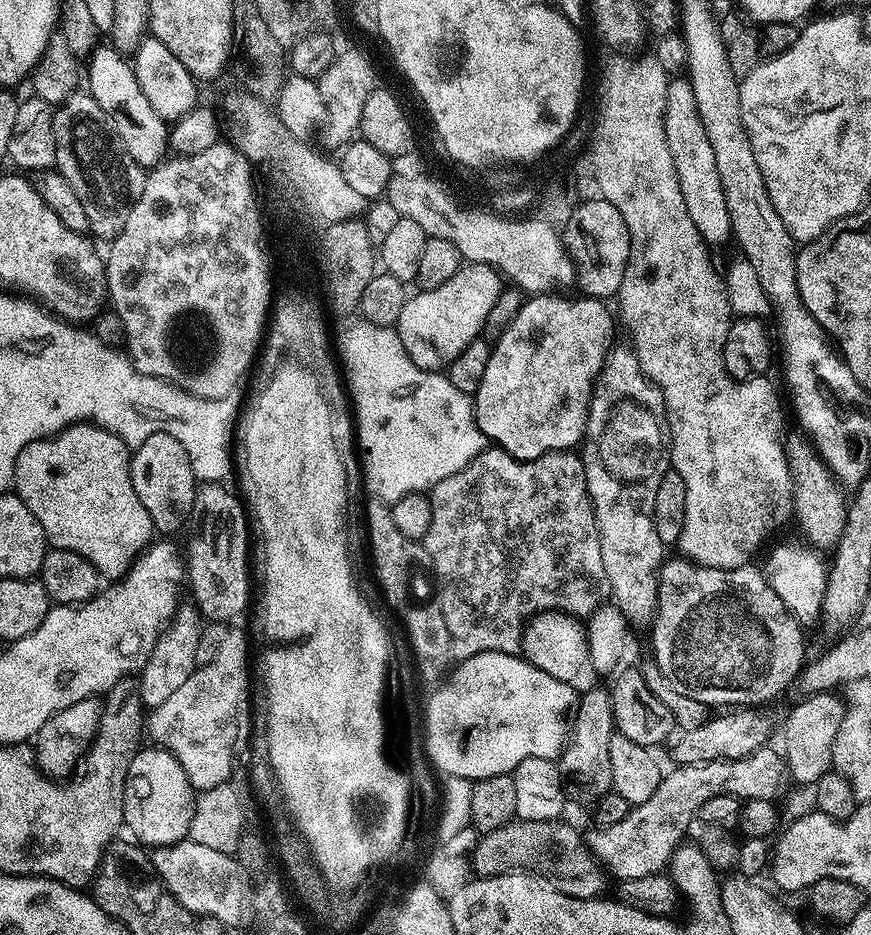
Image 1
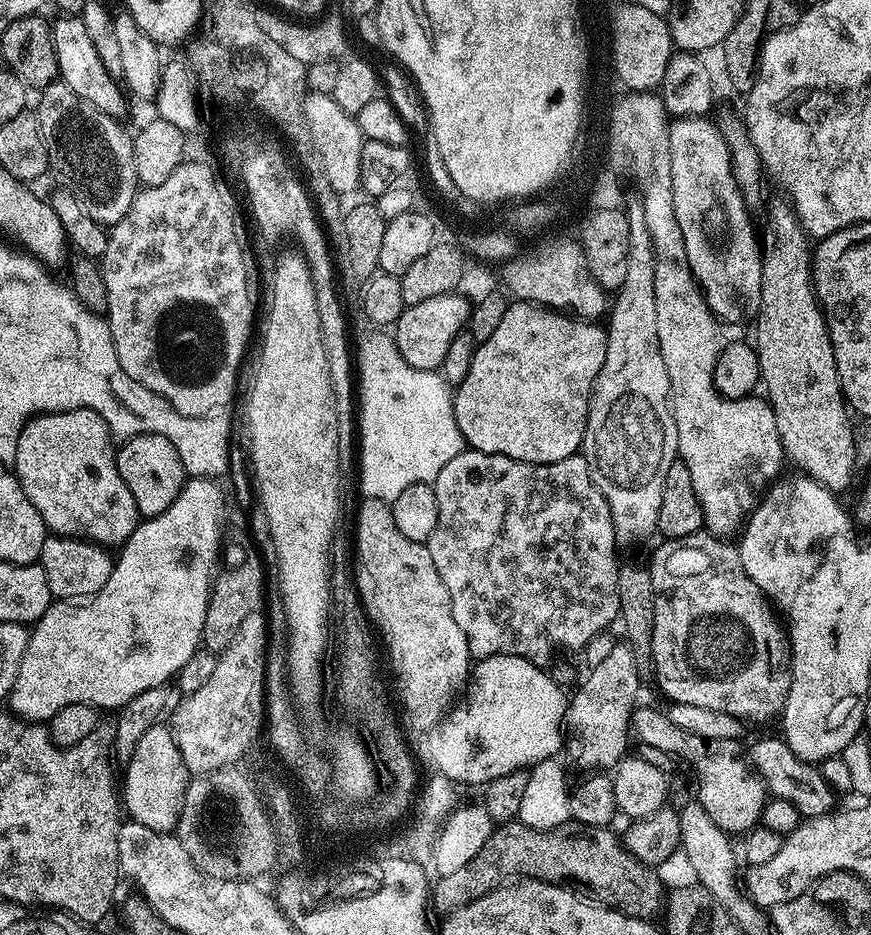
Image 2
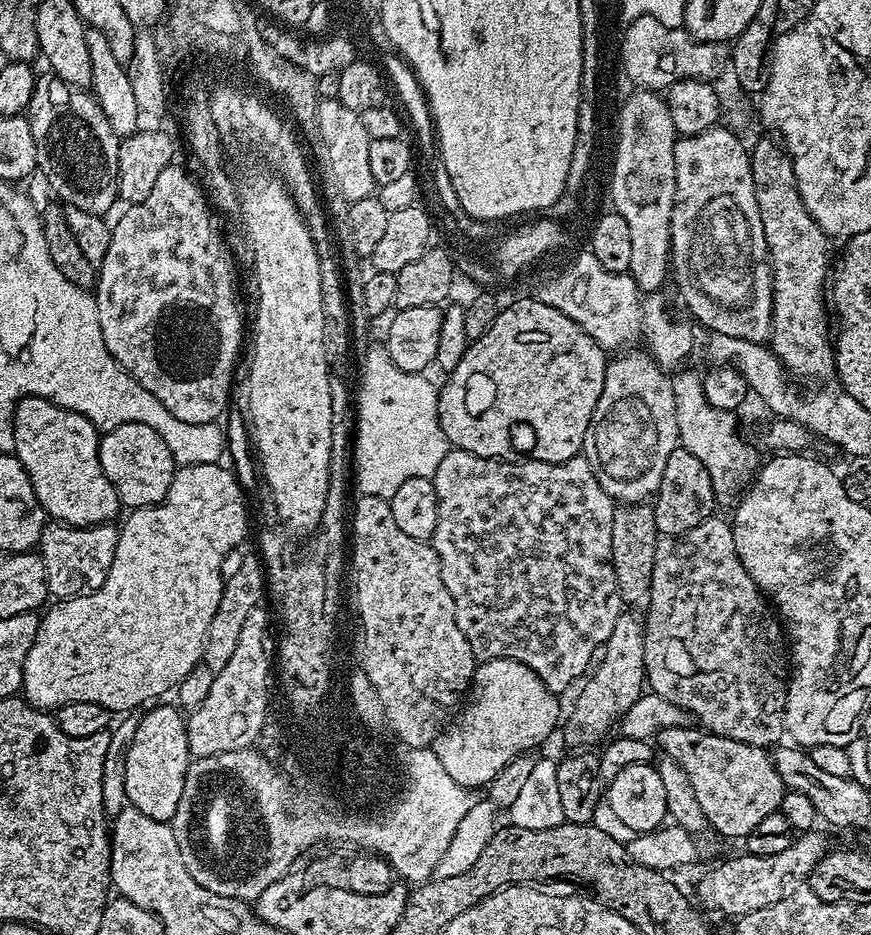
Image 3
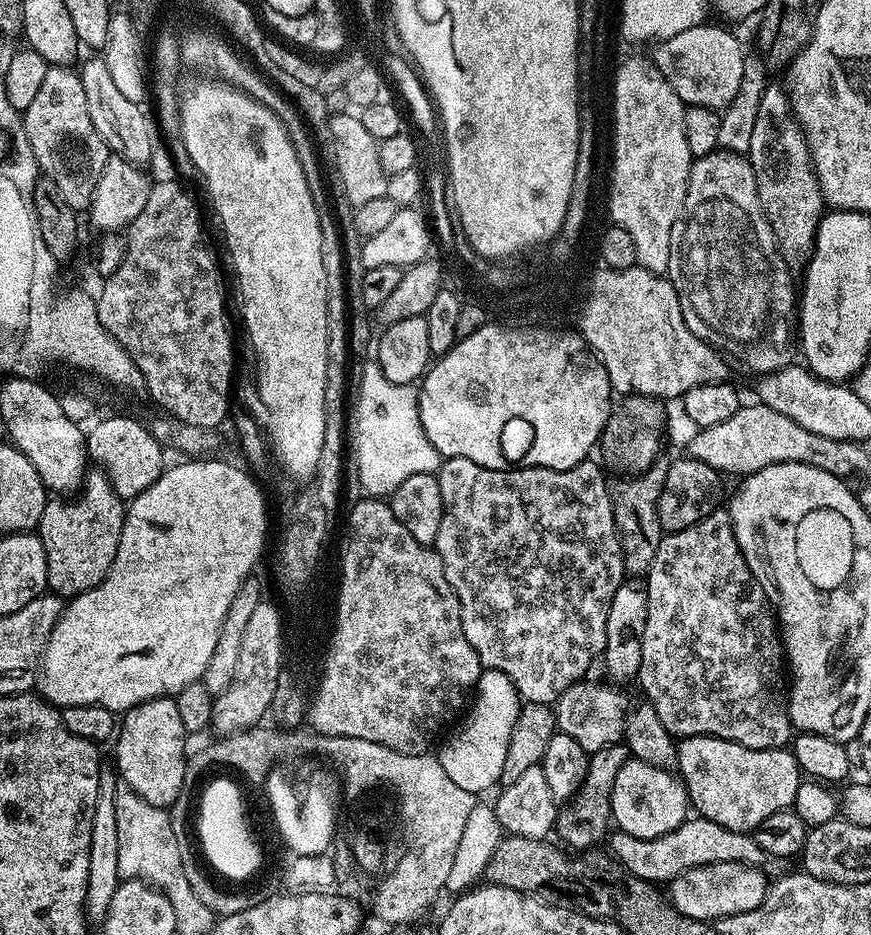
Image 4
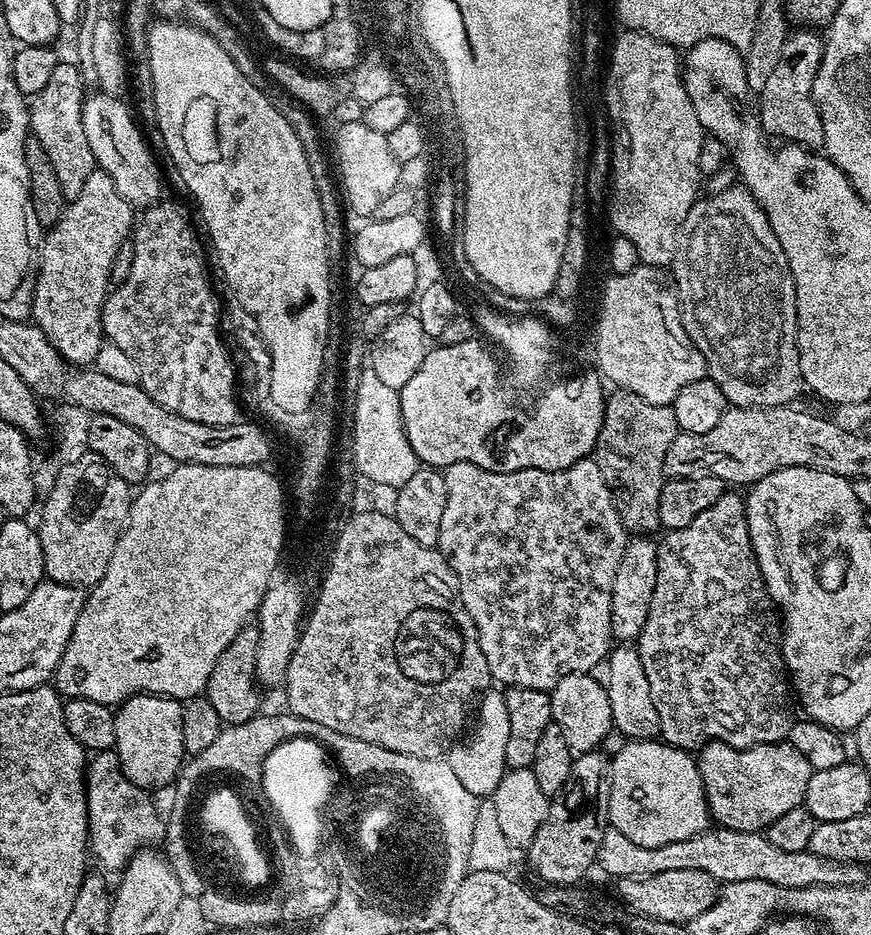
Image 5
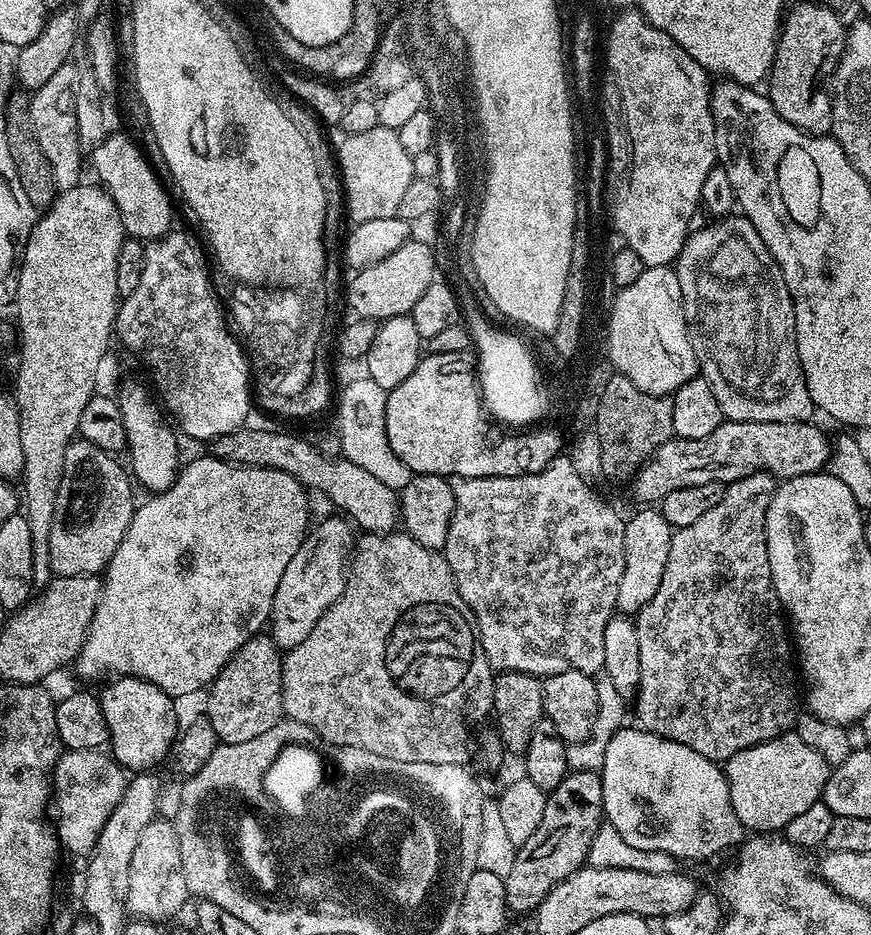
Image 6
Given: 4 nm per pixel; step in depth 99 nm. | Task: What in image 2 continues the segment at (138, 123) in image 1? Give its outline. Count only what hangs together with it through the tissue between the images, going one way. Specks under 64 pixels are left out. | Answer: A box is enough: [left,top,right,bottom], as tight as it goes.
[51,16,128,118]

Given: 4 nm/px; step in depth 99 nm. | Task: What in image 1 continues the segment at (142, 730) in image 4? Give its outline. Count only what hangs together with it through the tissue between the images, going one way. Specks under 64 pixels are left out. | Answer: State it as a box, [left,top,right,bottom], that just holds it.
[124,746,197,848]

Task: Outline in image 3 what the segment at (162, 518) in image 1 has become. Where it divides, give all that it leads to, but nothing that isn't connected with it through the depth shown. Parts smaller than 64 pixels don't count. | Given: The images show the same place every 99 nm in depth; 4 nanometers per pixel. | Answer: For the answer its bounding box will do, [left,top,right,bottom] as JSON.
[100,422,178,510]

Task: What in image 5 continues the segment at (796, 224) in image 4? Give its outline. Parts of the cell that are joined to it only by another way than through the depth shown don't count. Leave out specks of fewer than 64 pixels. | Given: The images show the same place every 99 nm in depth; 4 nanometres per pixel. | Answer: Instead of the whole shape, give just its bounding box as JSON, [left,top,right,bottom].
[758,30,824,150]

